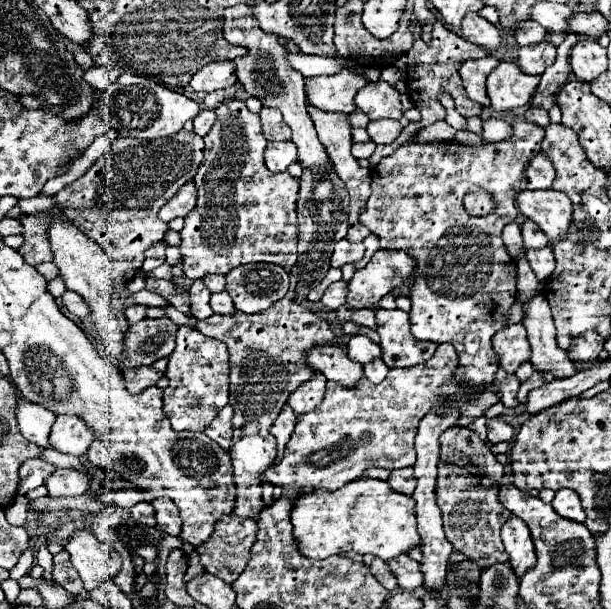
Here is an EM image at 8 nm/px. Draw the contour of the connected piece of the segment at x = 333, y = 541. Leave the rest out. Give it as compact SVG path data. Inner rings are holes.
M360 477L336 491L312 491L302 495L292 509L294 535L302 555L326 559L338 553L372 553L384 561L420 547L416 531L414 499L390 489L386 481Z

